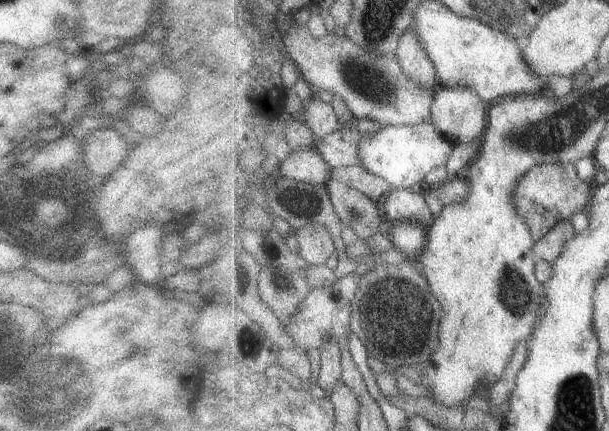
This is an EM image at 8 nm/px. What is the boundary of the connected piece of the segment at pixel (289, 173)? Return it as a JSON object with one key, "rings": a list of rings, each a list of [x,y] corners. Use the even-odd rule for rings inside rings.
{"rings":[[[314,148],[298,149],[279,164],[284,177],[322,186],[331,179],[330,164]]]}

